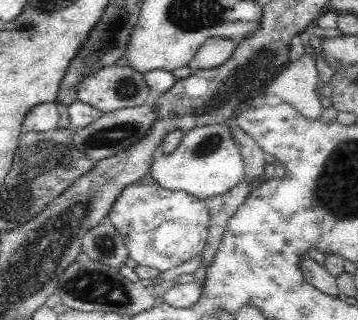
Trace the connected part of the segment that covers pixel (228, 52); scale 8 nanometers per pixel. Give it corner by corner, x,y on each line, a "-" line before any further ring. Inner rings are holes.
219,37
209,39
199,47
199,51
197,51
197,54
191,59
187,67
191,70
191,74
221,67
231,59
236,47
236,43
229,39

